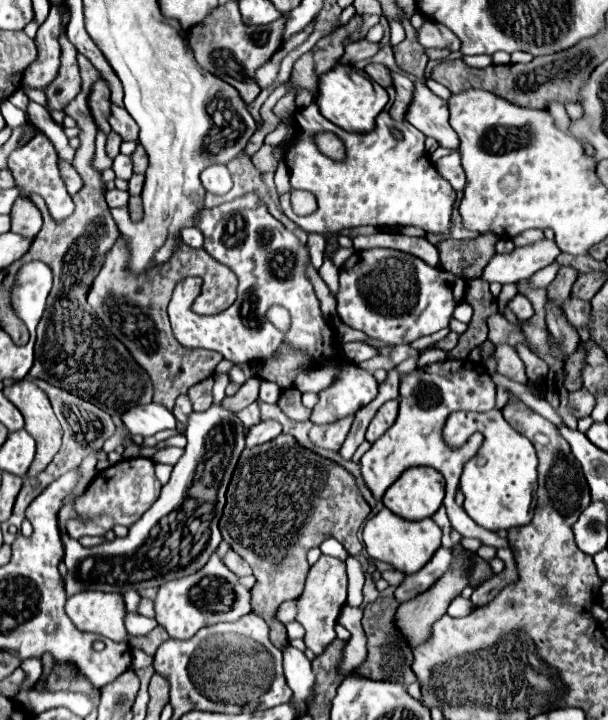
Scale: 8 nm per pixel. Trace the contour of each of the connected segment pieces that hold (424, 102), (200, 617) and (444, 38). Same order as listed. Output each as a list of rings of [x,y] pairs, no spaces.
[[[416,82],[412,104],[406,112],[406,120],[416,126],[424,136],[432,136],[438,140],[442,148],[456,150],[458,148],[458,136],[448,124],[448,104],[434,96],[424,82]]]
[[[214,554],[212,560],[208,560],[208,564],[200,572],[162,584],[154,600],[154,610],[156,610],[156,622],[168,630],[170,638],[184,640],[192,638],[204,626],[218,622],[236,622],[238,618],[248,614],[250,590],[244,588],[238,582],[238,576],[232,574],[224,566],[224,562]]]
[[[426,20],[420,30],[416,30],[416,42],[422,44],[424,48],[448,48],[448,50],[458,50],[460,40],[442,24],[434,20]]]

